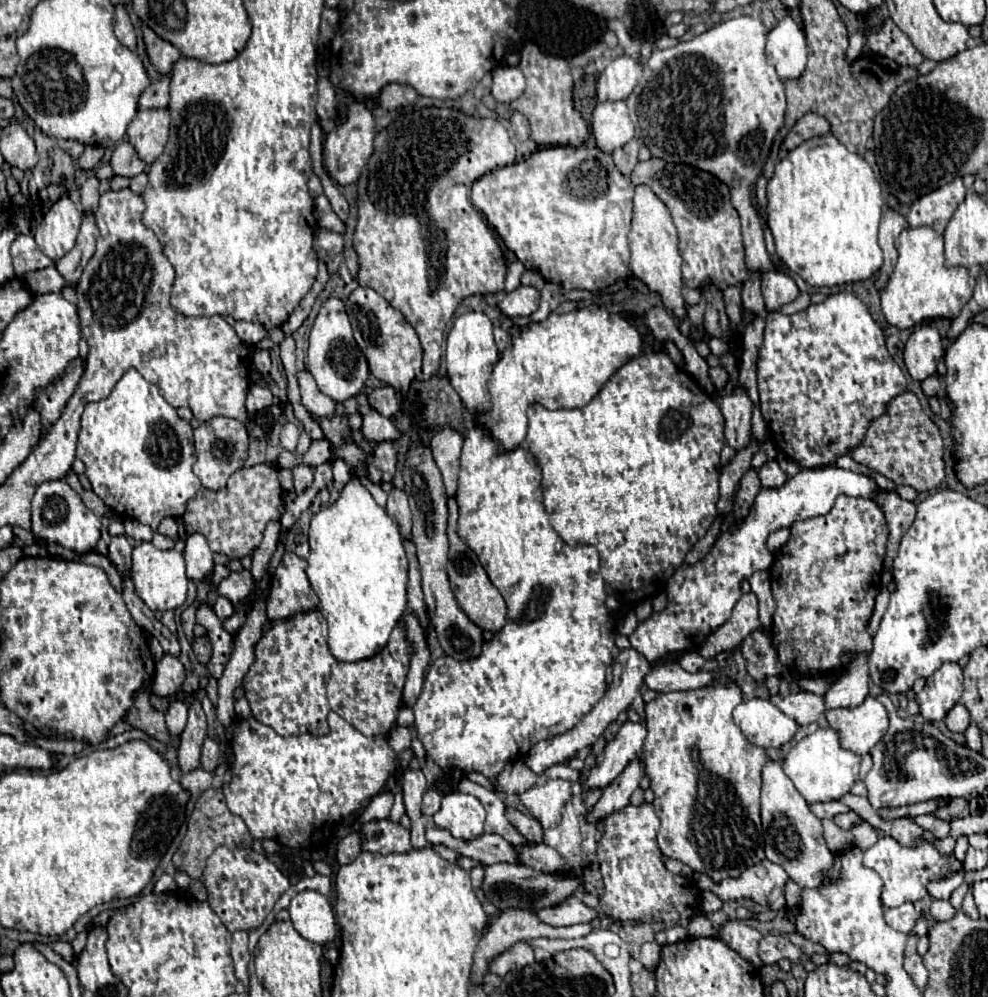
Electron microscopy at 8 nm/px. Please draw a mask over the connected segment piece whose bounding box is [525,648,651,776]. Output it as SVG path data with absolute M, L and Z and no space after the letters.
M633 648L621 650L621 654L613 660L613 682L611 682L609 690L605 692L605 696L601 698L601 702L597 702L597 706L595 706L587 716L583 716L581 722L579 722L575 728L571 728L569 732L559 734L559 736L553 736L553 738L547 738L547 740L535 744L535 746L527 752L525 764L527 764L537 776L541 776L549 766L563 764L563 762L567 762L569 758L573 758L575 752L579 752L581 748L595 744L597 738L603 734L603 730L605 730L611 722L617 720L619 712L623 712L623 710L629 708L629 704L635 700L635 696L639 694L639 690L641 690L641 686L643 686L643 678L645 678L649 672L651 672L651 664L647 662L647 658L645 658L643 654L639 654L639 652L633 650Z

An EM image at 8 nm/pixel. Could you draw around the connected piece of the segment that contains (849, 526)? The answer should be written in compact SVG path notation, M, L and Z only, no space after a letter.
M839 496L835 506L825 516L807 518L791 526L789 542L775 552L771 574L771 588L777 602L773 616L773 644L777 648L779 660L797 676L815 672L835 672L843 670L839 656L843 650L869 652L873 646L871 634L867 632L867 622L873 612L875 596L881 584L883 554L889 530L883 510L869 498Z

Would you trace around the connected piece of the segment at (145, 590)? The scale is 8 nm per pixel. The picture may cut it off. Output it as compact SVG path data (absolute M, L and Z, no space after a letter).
M151 542L139 544L131 554L131 580L135 586L135 594L153 610L165 612L179 608L187 598L187 576L185 576L185 560L175 550L159 550Z

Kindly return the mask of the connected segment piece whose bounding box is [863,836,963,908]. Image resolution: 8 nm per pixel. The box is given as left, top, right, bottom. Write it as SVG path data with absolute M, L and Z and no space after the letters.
M883 836L877 840L877 844L873 844L869 850L865 850L863 864L873 868L875 872L879 872L879 876L883 878L881 900L883 900L883 906L887 906L887 908L901 906L905 902L917 902L917 900L925 898L929 894L927 892L929 882L941 880L947 874L955 874L955 872L963 870L963 864L953 854L941 854L925 838L919 838L915 846L903 846L895 838Z

